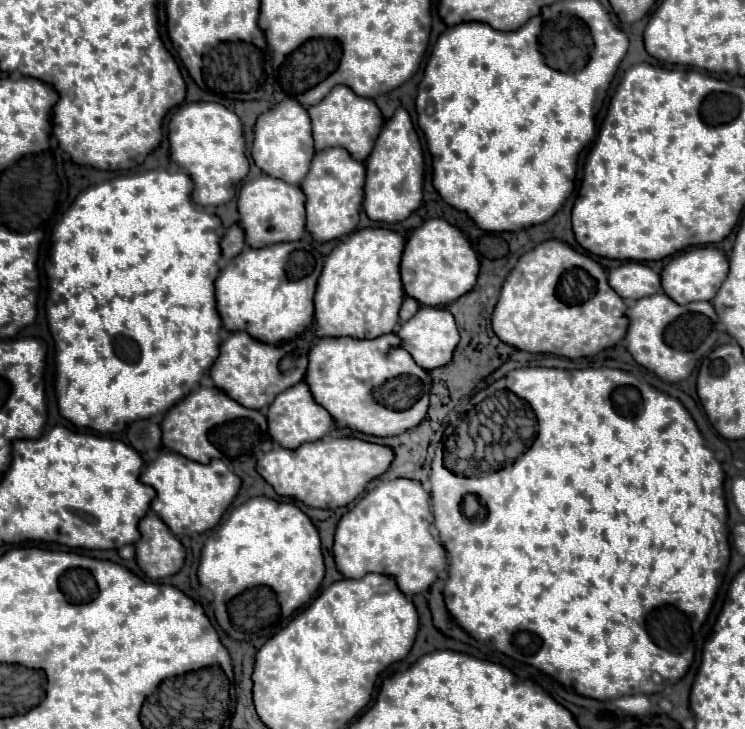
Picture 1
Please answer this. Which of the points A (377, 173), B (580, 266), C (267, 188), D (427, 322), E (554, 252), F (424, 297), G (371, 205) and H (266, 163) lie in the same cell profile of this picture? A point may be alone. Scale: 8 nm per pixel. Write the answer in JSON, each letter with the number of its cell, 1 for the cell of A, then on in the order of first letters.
{"A":1,"B":2,"C":3,"D":4,"E":2,"F":5,"G":1,"H":6}

